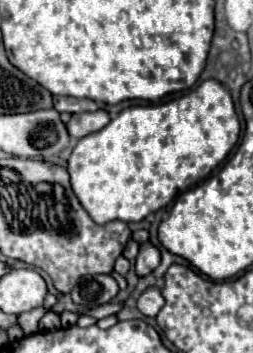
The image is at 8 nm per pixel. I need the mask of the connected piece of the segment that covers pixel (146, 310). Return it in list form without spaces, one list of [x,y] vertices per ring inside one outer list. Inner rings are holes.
[[[150,286],[146,292],[142,292],[142,296],[138,298],[138,310],[144,316],[158,316],[160,308],[164,306],[164,296],[162,290],[158,286]]]

